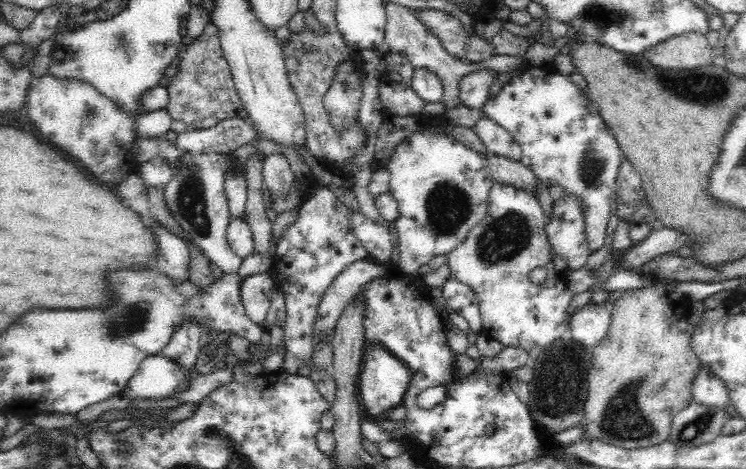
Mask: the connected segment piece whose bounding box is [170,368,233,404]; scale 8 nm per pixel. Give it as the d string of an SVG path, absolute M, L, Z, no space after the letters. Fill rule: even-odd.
M230 368L228 370L216 370L216 372L204 375L196 373L194 378L190 378L188 389L177 393L170 399L177 400L180 404L198 403L204 400L212 390L219 388L220 385L227 384L231 380L232 374L233 370Z

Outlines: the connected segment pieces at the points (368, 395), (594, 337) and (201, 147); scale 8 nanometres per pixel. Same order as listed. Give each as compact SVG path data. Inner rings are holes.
M375 341L364 346L357 392L362 414L367 417L368 421L376 423L376 421L388 420L391 410L404 401L408 384L411 382L408 368L392 353L388 353L388 350L381 344Z
M589 301L575 310L568 321L568 337L590 350L606 336L611 323L611 311L602 303Z
M228 116L210 128L185 130L174 136L178 148L190 153L224 153L235 151L257 138L256 129L250 121Z

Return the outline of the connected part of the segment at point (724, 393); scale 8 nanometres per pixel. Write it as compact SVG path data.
M708 369L698 372L692 388L693 402L706 408L725 409L730 405L728 390Z

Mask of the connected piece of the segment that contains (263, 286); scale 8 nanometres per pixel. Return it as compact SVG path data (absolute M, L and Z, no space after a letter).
M268 273L252 274L243 280L241 286L242 302L248 318L256 324L265 324L274 284L275 281Z

